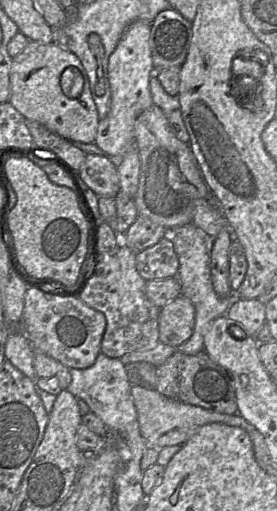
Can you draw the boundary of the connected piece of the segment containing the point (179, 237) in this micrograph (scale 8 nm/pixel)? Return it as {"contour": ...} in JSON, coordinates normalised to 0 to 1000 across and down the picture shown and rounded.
{"contour":[[[693,434],[606,452],[646,507],[639,544],[653,556],[653,577],[679,583],[704,601],[697,652],[668,671],[639,681],[661,691],[700,695],[736,685],[736,659],[765,630],[791,618],[812,618],[845,585],[859,581],[852,573],[838,573],[830,579],[794,581],[769,564],[758,511],[776,464],[747,458]]]}

